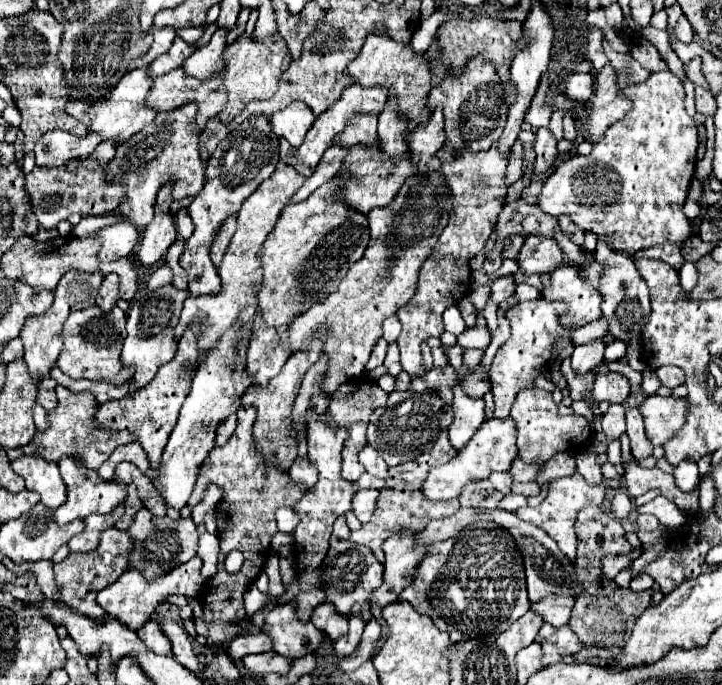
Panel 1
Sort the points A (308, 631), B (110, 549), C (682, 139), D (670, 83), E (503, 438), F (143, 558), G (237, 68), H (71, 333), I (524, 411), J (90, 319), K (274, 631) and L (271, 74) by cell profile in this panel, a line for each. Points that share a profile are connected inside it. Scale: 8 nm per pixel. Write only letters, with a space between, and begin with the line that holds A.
A K
B
C D
E
F
G L
H J
I

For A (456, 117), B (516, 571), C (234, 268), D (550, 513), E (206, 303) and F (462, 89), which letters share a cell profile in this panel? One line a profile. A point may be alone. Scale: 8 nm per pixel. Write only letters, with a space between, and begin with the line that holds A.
A F
B
C E
D

